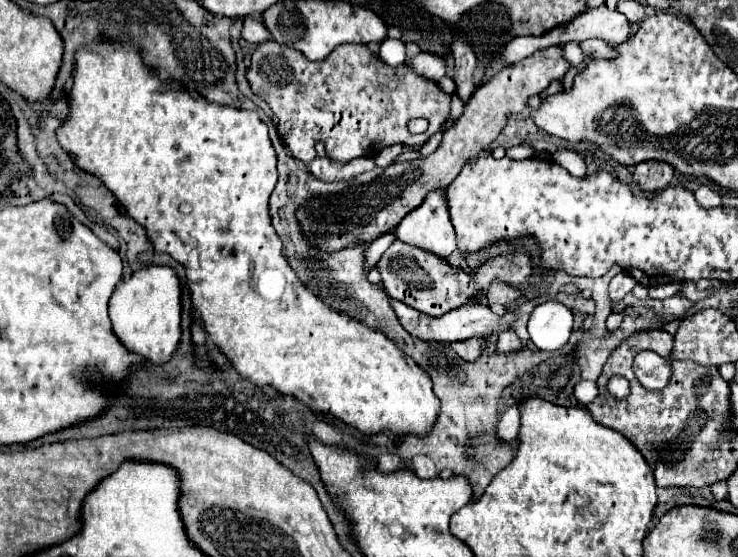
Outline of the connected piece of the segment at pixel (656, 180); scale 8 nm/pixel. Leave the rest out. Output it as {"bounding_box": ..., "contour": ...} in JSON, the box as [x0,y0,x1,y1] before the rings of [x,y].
{"bounding_box":[633,161,673,191],"contour":[[[643,161],[635,167],[633,173],[633,181],[643,189],[643,191],[661,191],[665,189],[671,179],[673,179],[673,165],[665,163],[665,161]]]}

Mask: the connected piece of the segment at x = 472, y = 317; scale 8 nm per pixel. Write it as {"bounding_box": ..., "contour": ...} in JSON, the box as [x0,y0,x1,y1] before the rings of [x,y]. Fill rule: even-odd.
{"bounding_box":[391,301,515,343],"contour":[[[391,301],[391,307],[395,309],[395,315],[399,317],[399,323],[405,327],[405,331],[427,343],[453,343],[453,341],[465,341],[465,339],[479,337],[479,335],[497,335],[497,333],[509,329],[509,323],[515,321],[515,315],[511,311],[507,311],[503,317],[499,317],[487,305],[479,305],[479,303],[475,303],[475,305],[467,303],[441,317],[423,315],[423,313],[403,305],[401,301]]]}

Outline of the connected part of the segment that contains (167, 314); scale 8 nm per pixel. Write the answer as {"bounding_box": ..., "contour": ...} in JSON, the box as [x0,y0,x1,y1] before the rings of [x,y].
{"bounding_box":[109,265,181,365],"contour":[[[151,265],[119,281],[109,299],[109,317],[115,335],[129,351],[157,365],[167,363],[181,339],[181,283],[175,269]]]}

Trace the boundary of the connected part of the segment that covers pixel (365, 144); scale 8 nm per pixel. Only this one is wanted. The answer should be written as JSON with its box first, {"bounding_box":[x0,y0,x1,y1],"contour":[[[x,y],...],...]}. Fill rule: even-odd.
{"bounding_box":[247,41,451,163],"contour":[[[267,41],[261,43],[251,55],[247,81],[253,93],[261,97],[275,113],[277,131],[283,137],[291,155],[303,163],[311,163],[315,159],[317,141],[321,141],[325,145],[327,155],[339,163],[347,163],[355,157],[377,157],[381,149],[397,143],[405,147],[419,147],[433,133],[441,129],[441,125],[449,117],[449,105],[451,105],[451,95],[441,91],[437,81],[417,75],[407,63],[399,67],[387,65],[381,61],[381,57],[375,57],[365,45],[339,45],[339,49],[331,53],[331,57],[313,63],[307,61],[307,57],[303,57],[303,53],[299,53],[297,49],[279,45],[275,41]],[[413,117],[427,119],[429,129],[421,135],[409,133],[407,121]]]}

